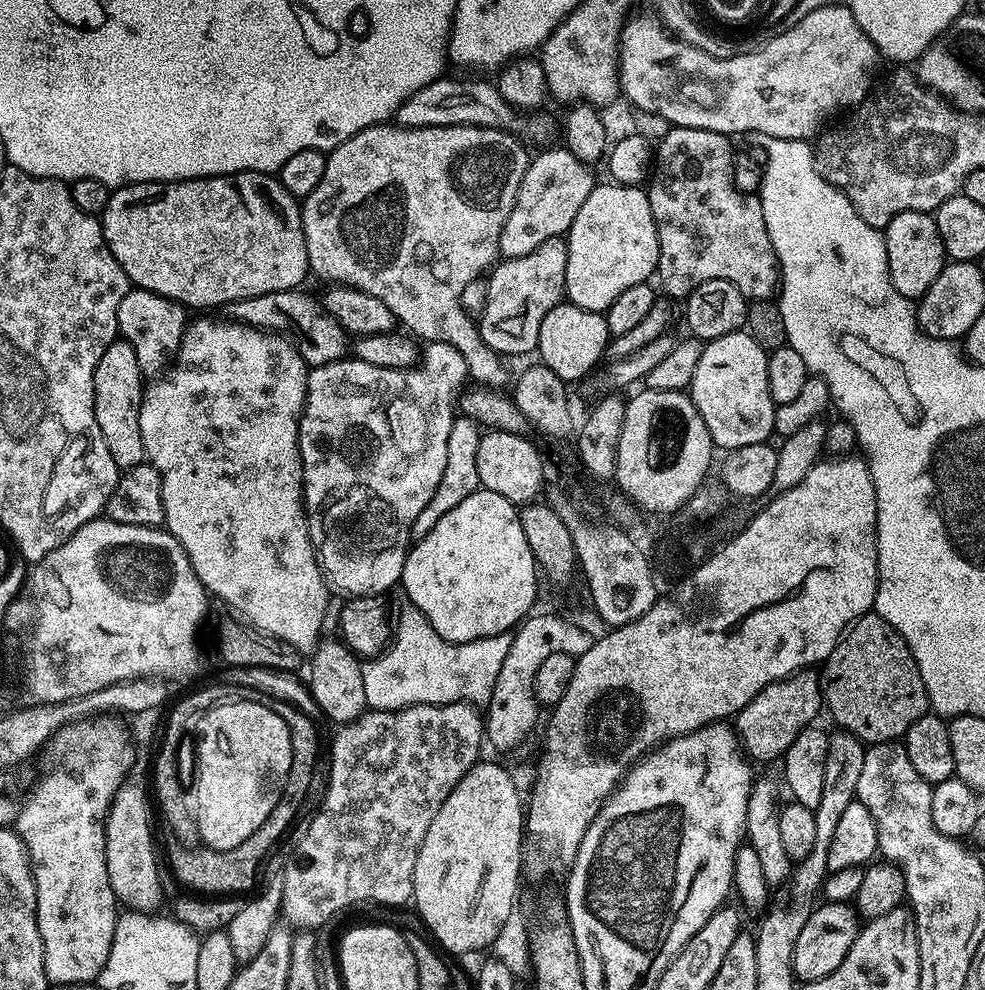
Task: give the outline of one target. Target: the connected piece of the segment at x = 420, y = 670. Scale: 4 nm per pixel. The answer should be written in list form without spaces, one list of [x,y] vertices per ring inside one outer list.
[[[404,602],[400,613],[394,616],[394,635],[387,648],[375,659],[369,659],[363,665],[368,708],[378,712],[397,712],[399,708],[410,708],[414,704],[441,705],[467,702],[473,706],[487,705],[494,690],[494,682],[498,682],[498,670],[502,670],[502,662],[510,651],[512,638],[512,632],[503,632],[497,636],[478,638],[474,642],[451,644],[449,640],[440,637],[434,626],[430,626],[426,614],[422,614],[418,606]]]

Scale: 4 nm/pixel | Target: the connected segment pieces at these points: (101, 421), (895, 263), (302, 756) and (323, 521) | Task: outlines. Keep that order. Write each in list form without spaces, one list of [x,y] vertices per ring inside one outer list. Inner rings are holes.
[[[118,338],[108,347],[106,354],[98,358],[98,370],[94,370],[94,414],[96,427],[102,430],[102,438],[106,438],[106,447],[121,470],[138,466],[146,460],[142,446],[142,430],[138,426],[145,387],[146,377],[138,366],[134,346]]]
[[[903,212],[888,223],[883,233],[886,262],[890,266],[890,282],[894,282],[894,290],[898,290],[898,294],[908,300],[919,301],[926,290],[930,290],[934,278],[942,274],[946,263],[935,215],[930,212]]]
[[[281,700],[271,701],[270,706],[274,714],[278,714],[286,722],[290,730],[292,747],[290,774],[286,774],[286,786],[282,790],[278,806],[274,806],[274,810],[270,810],[269,816],[266,817],[266,822],[262,822],[262,826],[258,826],[258,830],[254,830],[254,834],[250,834],[246,842],[234,846],[234,850],[214,850],[203,846],[196,849],[172,846],[168,852],[168,864],[172,867],[177,882],[184,887],[181,889],[189,893],[203,894],[208,898],[251,893],[257,887],[256,875],[262,872],[262,865],[269,859],[268,851],[283,838],[284,831],[291,826],[296,811],[303,806],[304,799],[312,788],[312,779],[316,776],[316,759],[320,756],[320,736],[316,733],[317,721],[306,718],[302,710]],[[260,863],[262,863],[261,868]]]
[[[428,344],[422,352],[422,367],[408,371],[402,368],[383,368],[370,366],[355,358],[335,360],[312,368],[308,374],[308,393],[304,399],[304,412],[300,416],[300,457],[304,467],[304,510],[308,514],[308,529],[312,544],[316,547],[316,555],[320,562],[320,571],[324,573],[324,582],[329,593],[336,592],[343,598],[383,597],[392,587],[401,583],[404,574],[404,563],[408,557],[408,549],[412,540],[414,518],[422,514],[426,502],[434,498],[434,490],[438,490],[438,482],[442,482],[442,470],[446,470],[446,438],[450,438],[450,426],[453,413],[444,412],[453,407],[460,383],[469,379],[466,358],[454,346],[449,344]],[[412,400],[424,408],[437,408],[440,412],[412,412]]]

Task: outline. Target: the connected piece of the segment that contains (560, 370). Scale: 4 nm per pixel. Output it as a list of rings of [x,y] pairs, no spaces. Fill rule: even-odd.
[[[561,302],[542,318],[542,330],[538,330],[539,363],[545,364],[558,378],[566,382],[580,380],[593,375],[596,363],[605,359],[610,343],[608,318],[605,313],[582,310],[582,306],[571,302]],[[593,367],[593,368],[592,368]]]

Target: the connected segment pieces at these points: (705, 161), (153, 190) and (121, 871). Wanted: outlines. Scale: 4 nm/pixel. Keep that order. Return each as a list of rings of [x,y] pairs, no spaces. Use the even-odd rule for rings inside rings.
[[[672,126],[663,140],[659,141],[658,147],[654,152],[654,167],[650,173],[650,183],[647,185],[648,201],[650,202],[650,210],[654,214],[654,222],[658,230],[658,266],[655,275],[660,276],[659,287],[664,287],[663,295],[668,298],[686,298],[695,288],[702,286],[702,282],[710,282],[711,280],[725,280],[735,286],[744,296],[744,299],[751,302],[753,300],[771,300],[777,295],[780,287],[780,263],[776,257],[774,246],[770,242],[770,234],[766,230],[766,218],[762,218],[762,206],[760,205],[759,195],[751,192],[743,192],[738,190],[738,186],[734,182],[734,151],[732,152],[732,144],[727,135],[723,132],[715,132],[714,130],[702,130],[701,128],[677,128]]]
[[[235,172],[232,176],[206,176],[202,180],[177,180],[175,182],[153,182],[150,184],[126,184],[109,195],[108,205],[102,217],[104,237],[118,258],[118,266],[126,270],[129,281],[137,288],[145,288],[154,294],[162,294],[178,300],[185,309],[216,308],[219,304],[230,306],[236,300],[254,298],[258,294],[274,294],[278,290],[299,289],[304,279],[309,279],[308,251],[304,237],[304,217],[297,197],[291,196],[275,175],[267,172]]]
[[[125,782],[116,791],[116,797],[112,799],[112,805],[108,811],[108,820],[104,823],[106,834],[106,874],[110,878],[110,886],[114,890],[117,901],[125,904],[128,912],[141,914],[155,913],[155,908],[164,900],[164,888],[160,885],[160,868],[156,865],[156,848],[152,845],[152,812],[150,796],[140,784]]]

